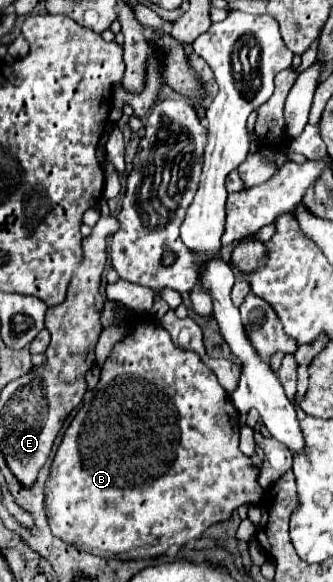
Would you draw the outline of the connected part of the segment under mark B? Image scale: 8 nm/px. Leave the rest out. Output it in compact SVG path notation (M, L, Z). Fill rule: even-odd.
M145 324L139 326L131 336L123 338L115 344L111 356L105 360L101 368L99 384L85 396L83 406L77 410L75 418L71 420L69 428L63 434L63 440L55 452L55 458L49 468L47 484L45 484L45 512L51 526L53 536L61 538L63 542L89 552L99 558L117 558L117 560L139 560L139 558L153 558L165 554L173 544L185 544L189 540L199 538L211 524L227 520L241 504L257 504L263 496L263 488L257 482L257 472L247 458L239 450L239 412L235 410L229 394L221 388L217 376L199 360L195 352L181 350L171 342L169 332L159 324Z

